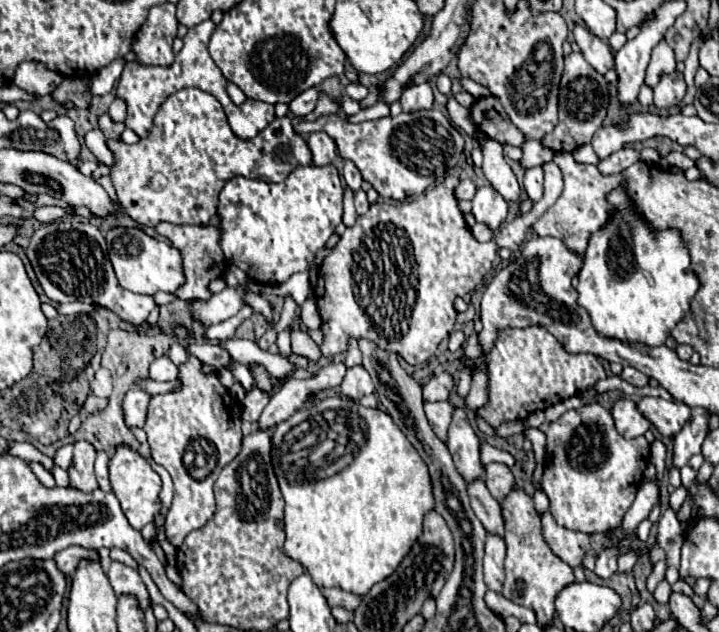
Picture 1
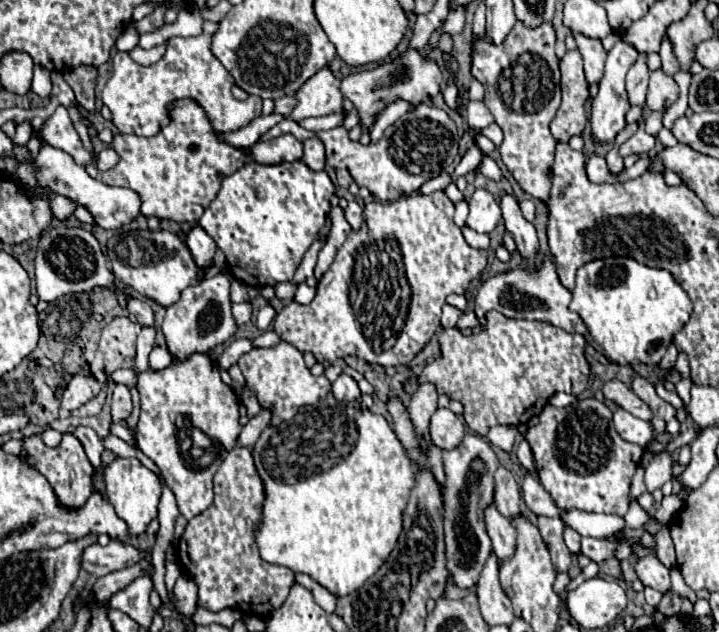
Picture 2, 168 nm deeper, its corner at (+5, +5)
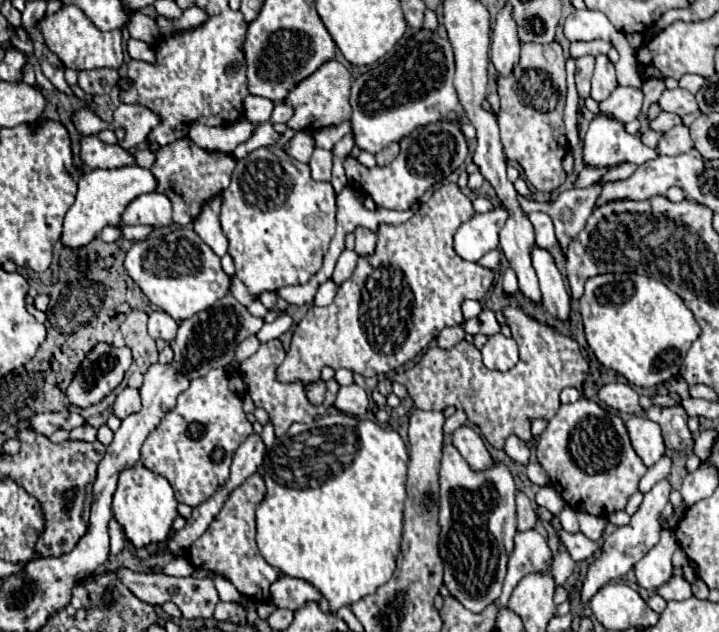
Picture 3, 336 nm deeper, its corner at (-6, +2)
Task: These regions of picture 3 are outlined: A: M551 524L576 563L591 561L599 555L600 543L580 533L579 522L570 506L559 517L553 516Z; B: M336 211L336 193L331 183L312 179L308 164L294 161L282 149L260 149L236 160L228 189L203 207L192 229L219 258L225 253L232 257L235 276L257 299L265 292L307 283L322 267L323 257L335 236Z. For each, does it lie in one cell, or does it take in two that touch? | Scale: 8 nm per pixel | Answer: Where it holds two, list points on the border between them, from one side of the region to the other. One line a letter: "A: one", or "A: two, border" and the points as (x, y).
A: two, border (559, 517), (559, 523), (566, 532), (579, 532)
B: two, border (222, 195), (218, 219), (222, 234), (227, 240), (228, 252)

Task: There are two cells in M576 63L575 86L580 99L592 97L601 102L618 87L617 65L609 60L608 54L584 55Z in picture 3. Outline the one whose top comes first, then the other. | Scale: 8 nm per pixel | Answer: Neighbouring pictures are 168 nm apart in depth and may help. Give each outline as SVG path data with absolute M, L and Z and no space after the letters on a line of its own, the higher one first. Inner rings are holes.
M608 54L594 56L595 65L591 78L590 97L601 102L608 99L611 93L618 87L616 77L617 65L609 60Z
M584 55L576 60L577 68L575 73L576 91L579 93L580 99L587 99L591 92L591 78L594 72L595 59L594 56Z

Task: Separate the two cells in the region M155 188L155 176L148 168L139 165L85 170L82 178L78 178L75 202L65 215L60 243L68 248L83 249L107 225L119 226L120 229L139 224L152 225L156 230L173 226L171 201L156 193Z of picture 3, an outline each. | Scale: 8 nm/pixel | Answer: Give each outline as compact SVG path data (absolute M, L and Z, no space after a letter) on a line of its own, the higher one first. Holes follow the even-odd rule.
M131 164L118 169L85 170L82 178L78 178L75 202L65 215L60 243L68 248L83 249L105 226L119 226L120 215L128 203L139 195L155 192L155 188L155 176L148 168L144 169L139 165Z
M145 193L133 199L120 215L119 228L136 225L152 225L156 230L173 226L172 204L169 198L159 193Z

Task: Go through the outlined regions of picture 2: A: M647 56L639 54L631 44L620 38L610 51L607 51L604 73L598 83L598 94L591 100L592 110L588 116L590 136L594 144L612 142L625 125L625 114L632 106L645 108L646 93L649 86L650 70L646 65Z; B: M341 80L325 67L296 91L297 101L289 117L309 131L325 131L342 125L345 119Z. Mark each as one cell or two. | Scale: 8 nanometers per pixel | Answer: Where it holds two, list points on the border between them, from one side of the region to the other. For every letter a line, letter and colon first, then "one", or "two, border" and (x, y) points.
A: two, border (639, 54), (637, 60), (627, 70), (625, 75), (625, 92), (627, 102), (631, 106)
B: two, border (343, 111), (323, 116), (311, 116), (299, 122)

